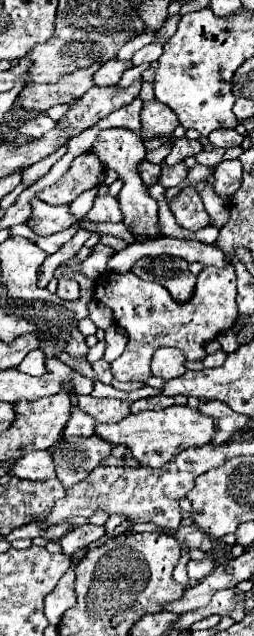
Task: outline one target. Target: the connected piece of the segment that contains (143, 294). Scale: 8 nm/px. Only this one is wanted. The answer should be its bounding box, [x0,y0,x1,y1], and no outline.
[95,264,237,382]

